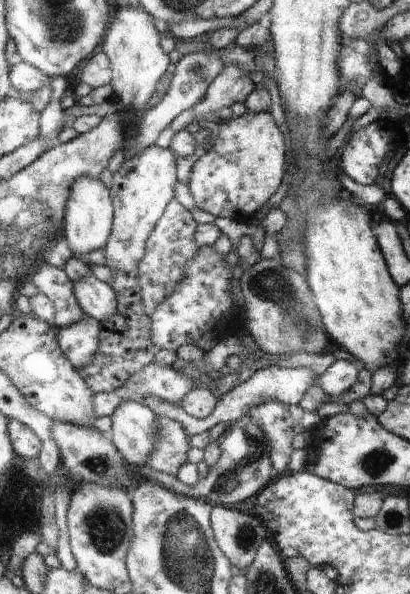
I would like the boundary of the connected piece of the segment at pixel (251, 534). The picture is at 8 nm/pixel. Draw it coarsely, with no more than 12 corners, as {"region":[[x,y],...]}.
{"region":[[215,505],[210,520],[222,554],[244,572],[266,528],[258,516]]}

